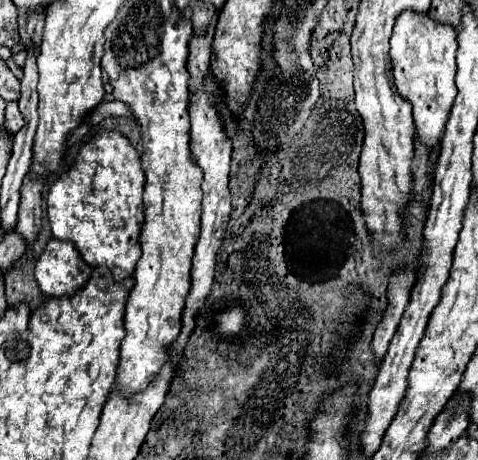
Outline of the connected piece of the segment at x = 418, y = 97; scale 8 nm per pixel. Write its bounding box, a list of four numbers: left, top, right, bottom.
[391,11,457,151]

